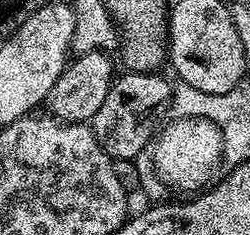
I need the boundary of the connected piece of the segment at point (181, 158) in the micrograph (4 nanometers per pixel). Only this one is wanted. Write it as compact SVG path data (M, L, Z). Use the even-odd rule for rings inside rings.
M189 116L182 117L170 120L170 125L166 124L160 130L152 146L153 169L167 188L178 189L181 195L196 195L218 180L215 159L219 153L219 135L212 139L212 121L212 118L206 117L201 121L191 119L189 123Z

